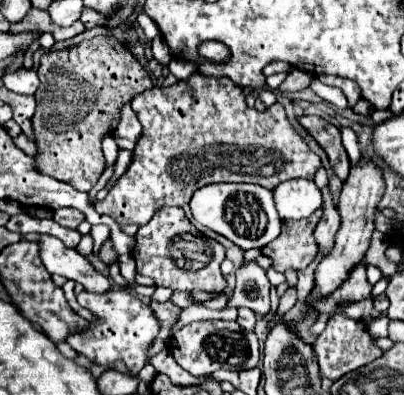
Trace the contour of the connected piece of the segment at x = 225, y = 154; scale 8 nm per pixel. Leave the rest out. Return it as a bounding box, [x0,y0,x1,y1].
[94,73,322,225]

